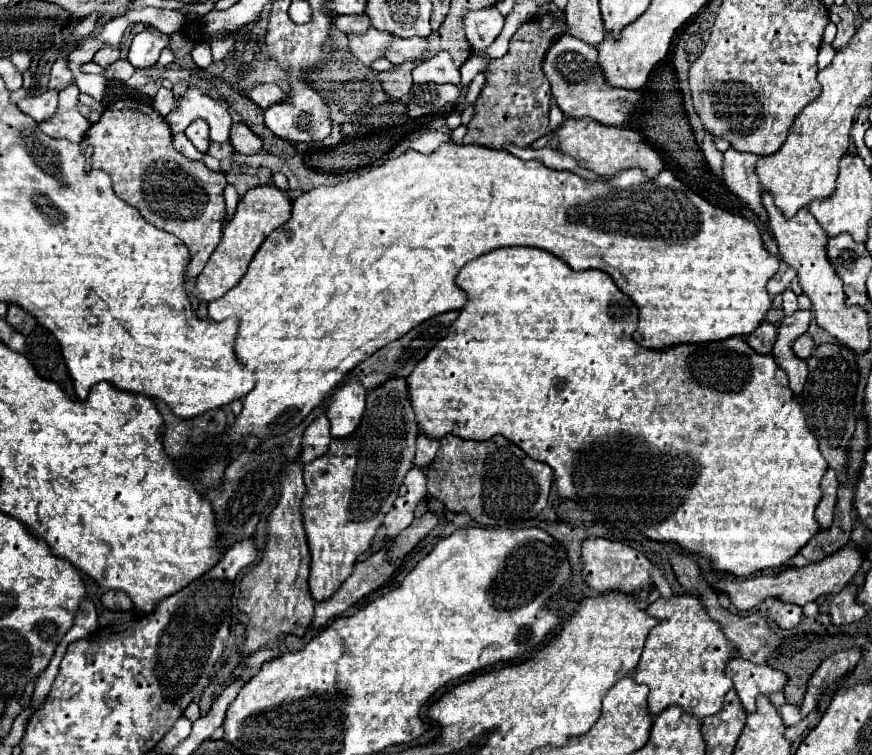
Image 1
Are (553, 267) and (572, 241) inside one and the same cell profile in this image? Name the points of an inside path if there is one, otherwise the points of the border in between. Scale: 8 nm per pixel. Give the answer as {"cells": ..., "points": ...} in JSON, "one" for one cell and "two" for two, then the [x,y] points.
{"cells":"two","points":[[503,248],[525,246],[547,250],[554,254],[554,256],[564,260],[574,270],[602,270],[602,272],[611,276],[612,280]]}

